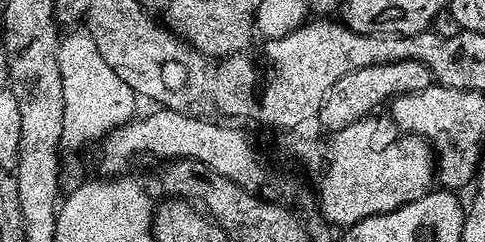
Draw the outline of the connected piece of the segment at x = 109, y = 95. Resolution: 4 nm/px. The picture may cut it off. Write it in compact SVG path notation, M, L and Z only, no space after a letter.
M85 28L73 30L68 35L66 33L60 39L57 58L62 76L62 140L60 147L64 151L73 152L93 142L98 143L107 133L134 119L135 108L139 103L138 97L134 90L110 69L108 62L101 57L96 42Z

